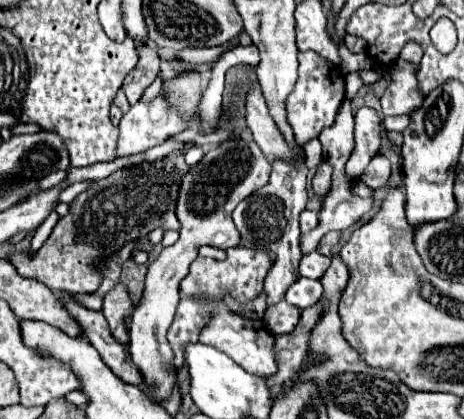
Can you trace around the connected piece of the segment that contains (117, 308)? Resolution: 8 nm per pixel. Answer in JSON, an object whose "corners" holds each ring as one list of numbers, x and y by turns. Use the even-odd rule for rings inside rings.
{"corners":[[118,283,112,291,108,291,104,295,104,303,102,303,102,315,106,317,110,331,114,335,114,339,118,343,126,343,128,341,128,333,124,331,124,311,128,311,128,307,132,307,130,295,126,285]]}

